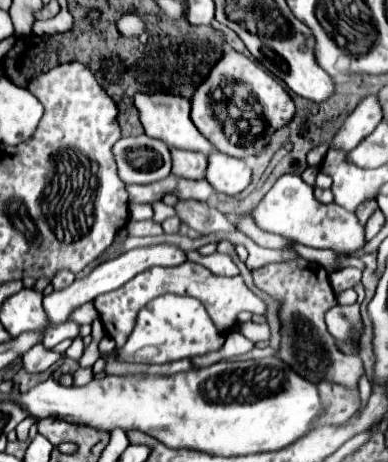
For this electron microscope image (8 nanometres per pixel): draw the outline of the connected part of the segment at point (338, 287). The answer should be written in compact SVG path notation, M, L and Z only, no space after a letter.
M347 267L347 269L335 271L333 275L329 275L329 281L331 281L331 287L335 289L335 293L341 293L341 291L351 289L355 283L361 281L361 269Z

